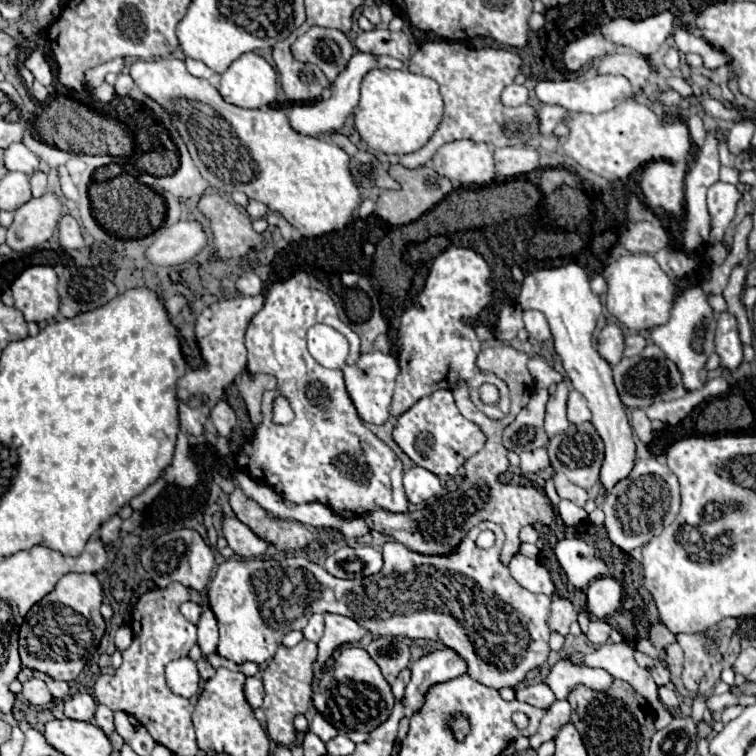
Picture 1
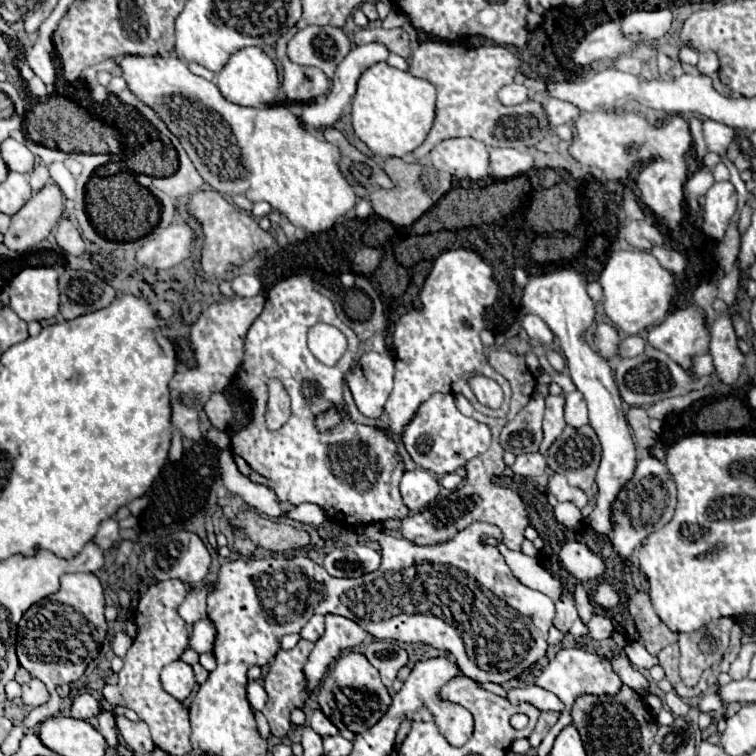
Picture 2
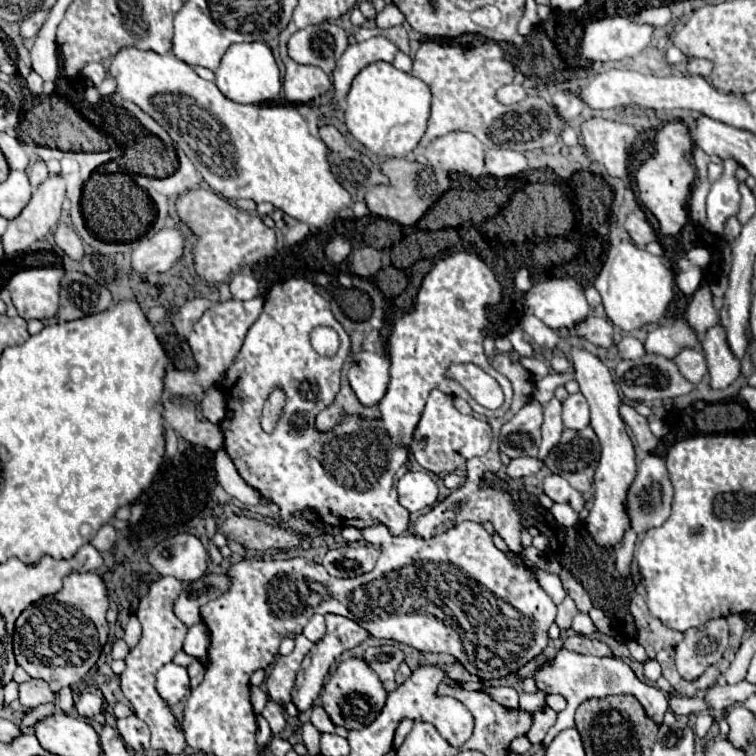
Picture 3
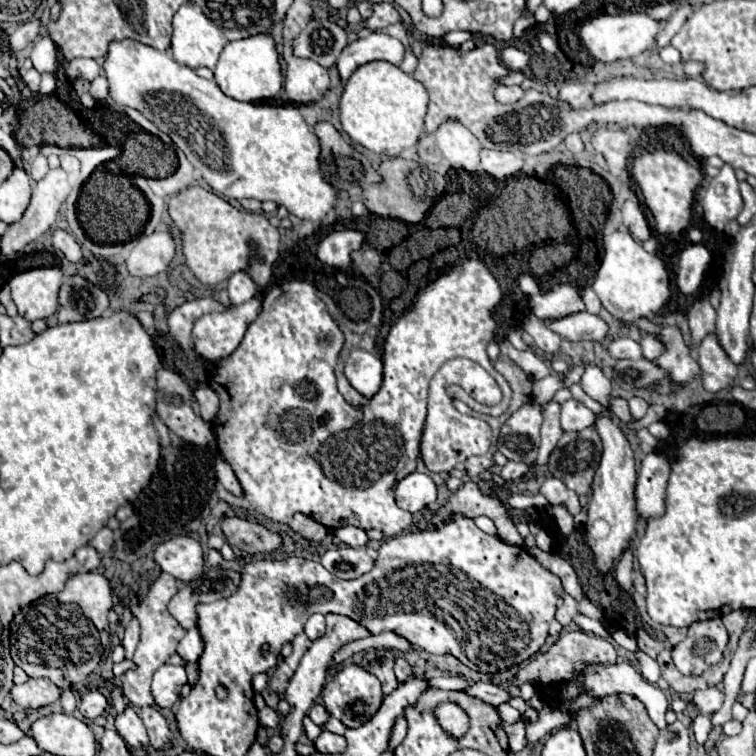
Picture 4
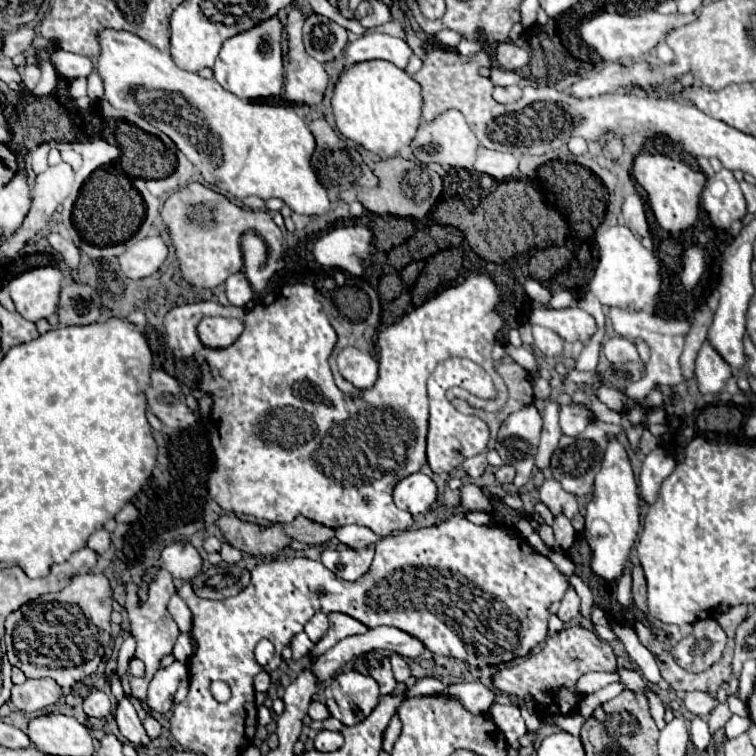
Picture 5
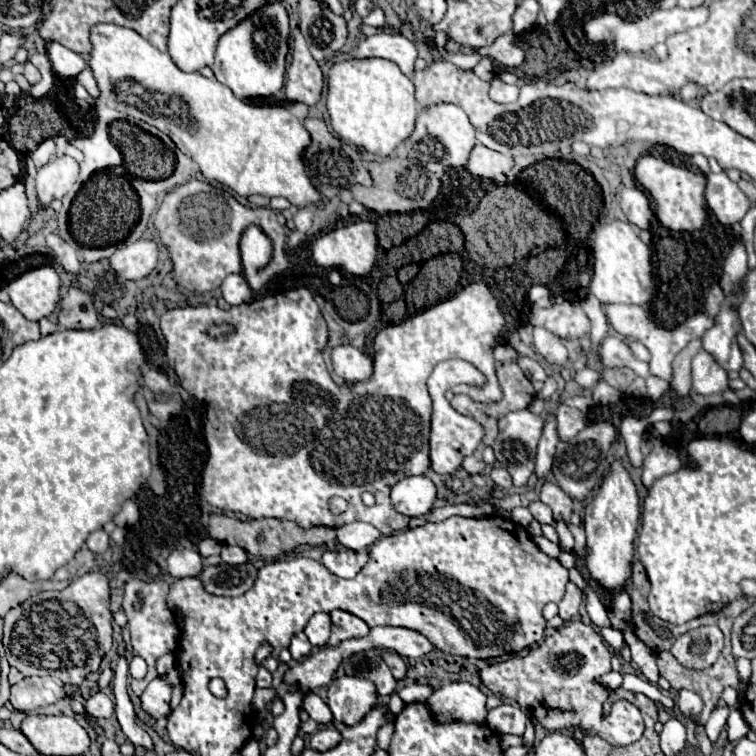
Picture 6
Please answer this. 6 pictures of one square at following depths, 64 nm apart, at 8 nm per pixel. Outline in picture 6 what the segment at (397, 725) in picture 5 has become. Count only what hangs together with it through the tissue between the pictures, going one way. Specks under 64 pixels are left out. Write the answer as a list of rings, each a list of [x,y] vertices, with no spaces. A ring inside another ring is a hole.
[[[394,720],[386,722],[384,728],[380,728],[380,732],[378,732],[378,748],[388,750],[390,742],[392,742],[392,736],[394,736]]]

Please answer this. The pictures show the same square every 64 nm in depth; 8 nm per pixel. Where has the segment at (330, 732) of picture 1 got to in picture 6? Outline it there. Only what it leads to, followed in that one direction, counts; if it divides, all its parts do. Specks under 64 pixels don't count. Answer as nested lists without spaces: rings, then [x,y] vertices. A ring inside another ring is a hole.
[[[308,692],[306,698],[304,698],[304,710],[306,710],[306,712],[310,714],[310,718],[316,720],[318,724],[330,724],[330,722],[332,722],[332,712],[330,712],[328,704],[326,704],[320,696],[316,696],[316,694],[312,694],[312,692]]]

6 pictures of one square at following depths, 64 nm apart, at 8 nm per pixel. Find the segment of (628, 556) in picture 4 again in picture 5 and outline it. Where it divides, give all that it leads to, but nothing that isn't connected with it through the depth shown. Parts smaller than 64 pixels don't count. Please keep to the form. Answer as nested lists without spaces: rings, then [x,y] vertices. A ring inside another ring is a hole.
[[[626,568],[622,572],[622,576],[618,578],[618,602],[622,606],[628,606],[630,604],[630,590],[632,590],[632,574],[630,570]]]

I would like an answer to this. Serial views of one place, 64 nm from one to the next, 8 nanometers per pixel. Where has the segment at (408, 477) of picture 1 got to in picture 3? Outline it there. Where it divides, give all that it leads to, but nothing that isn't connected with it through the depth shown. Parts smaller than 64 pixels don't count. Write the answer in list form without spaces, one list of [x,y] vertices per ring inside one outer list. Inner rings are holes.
[[[406,472],[398,480],[400,504],[410,512],[420,512],[434,506],[438,496],[438,486],[426,472]]]

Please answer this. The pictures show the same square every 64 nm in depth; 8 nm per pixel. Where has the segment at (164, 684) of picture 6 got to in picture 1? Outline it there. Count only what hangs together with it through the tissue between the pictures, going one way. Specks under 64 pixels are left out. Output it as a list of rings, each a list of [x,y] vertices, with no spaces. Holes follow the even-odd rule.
[[[188,656],[174,660],[166,668],[166,682],[172,688],[172,692],[184,698],[196,696],[200,690],[200,672],[196,668],[196,662]]]

